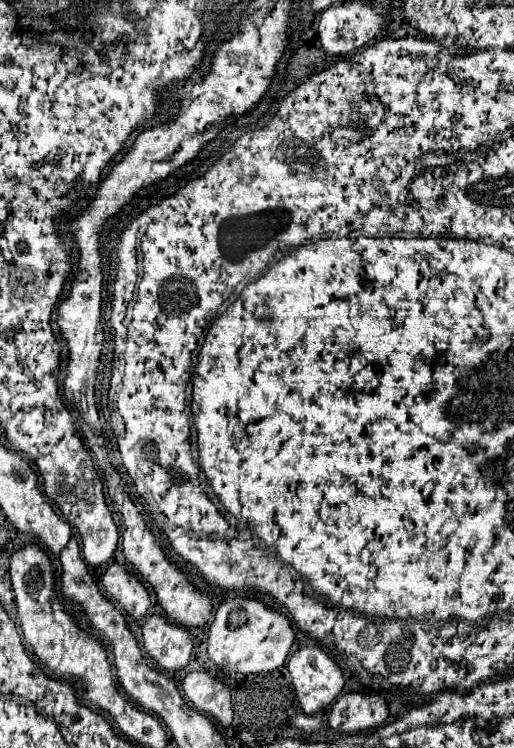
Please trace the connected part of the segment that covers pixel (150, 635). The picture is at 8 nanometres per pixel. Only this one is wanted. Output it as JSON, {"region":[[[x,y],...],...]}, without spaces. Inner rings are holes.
{"region":[[[150,615],[142,625],[142,641],[148,655],[162,671],[174,673],[188,665],[192,635],[188,629],[170,623],[162,615]]]}

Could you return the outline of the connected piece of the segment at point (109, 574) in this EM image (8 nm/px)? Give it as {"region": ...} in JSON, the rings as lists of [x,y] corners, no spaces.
{"region":[[[112,563],[108,571],[102,575],[102,585],[106,593],[134,619],[146,615],[150,607],[150,597],[144,583],[122,565]]]}

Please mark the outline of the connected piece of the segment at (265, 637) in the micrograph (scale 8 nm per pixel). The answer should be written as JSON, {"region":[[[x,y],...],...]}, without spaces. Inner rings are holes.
{"region":[[[234,597],[226,599],[208,629],[208,655],[212,661],[236,673],[268,673],[284,665],[290,647],[294,643],[294,629],[292,621],[282,613],[276,613],[272,607],[262,603],[260,599],[252,597]],[[216,645],[216,655],[214,655]],[[232,647],[232,651],[230,651]]]}

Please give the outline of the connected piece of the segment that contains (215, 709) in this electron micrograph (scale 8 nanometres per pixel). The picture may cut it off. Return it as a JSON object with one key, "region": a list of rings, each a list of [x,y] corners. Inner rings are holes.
{"region":[[[190,671],[182,681],[182,689],[196,709],[216,717],[222,727],[232,723],[230,689],[222,681],[210,677],[206,671]]]}

